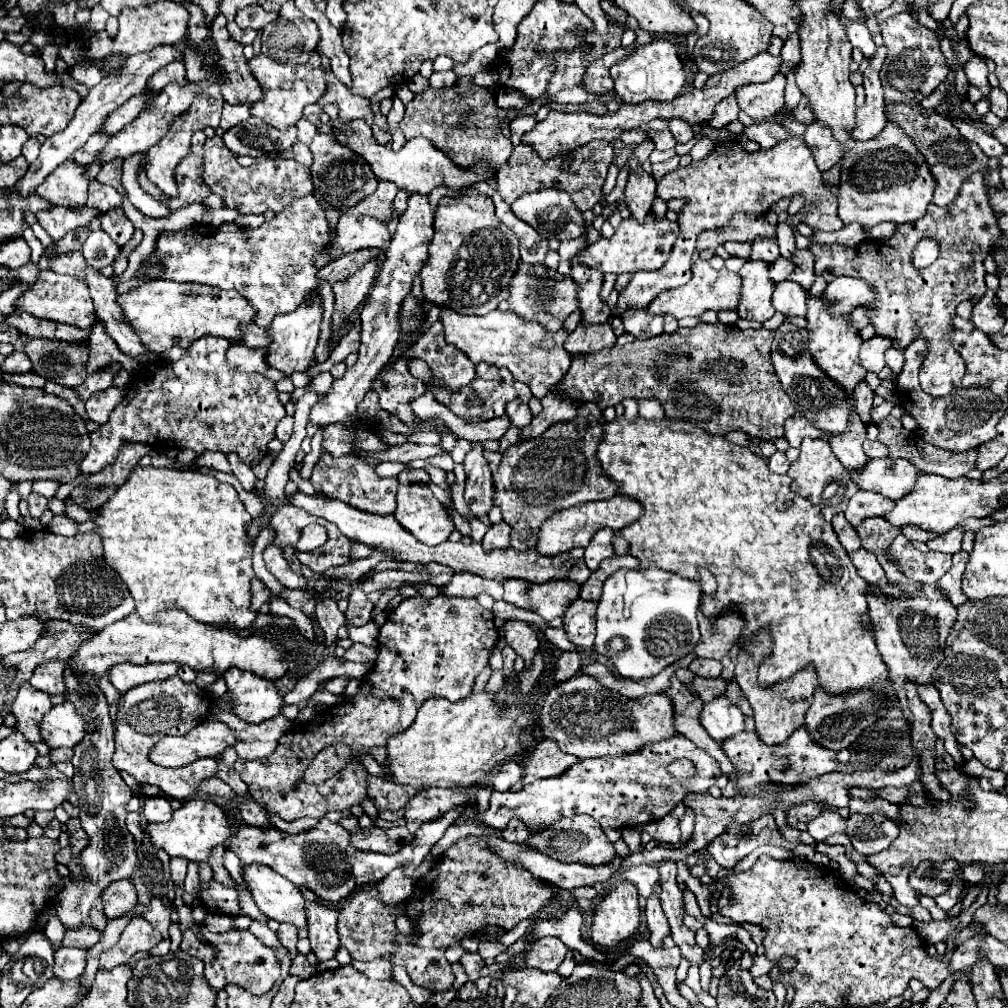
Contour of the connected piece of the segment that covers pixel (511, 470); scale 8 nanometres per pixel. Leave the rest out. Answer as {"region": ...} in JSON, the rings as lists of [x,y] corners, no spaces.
{"region":[[[584,418],[576,422],[584,424],[554,424],[542,436],[526,440],[520,446],[510,446],[504,452],[500,468],[494,472],[494,504],[512,528],[510,544],[516,550],[532,550],[540,524],[554,512],[590,500],[606,500],[616,494],[616,484],[602,474],[596,458],[596,446],[602,440],[602,420]]]}

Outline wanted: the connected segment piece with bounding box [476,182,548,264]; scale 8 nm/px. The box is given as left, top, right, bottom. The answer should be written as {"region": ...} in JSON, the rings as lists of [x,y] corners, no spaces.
{"region":[[[480,182],[476,184],[478,190],[482,190],[482,194],[490,196],[494,200],[496,206],[496,216],[516,234],[518,242],[520,242],[520,256],[524,262],[528,264],[538,264],[544,262],[544,254],[548,252],[548,240],[544,240],[534,228],[530,228],[528,224],[524,224],[522,220],[518,220],[510,206],[502,200],[502,196],[496,190],[496,184],[492,182]]]}

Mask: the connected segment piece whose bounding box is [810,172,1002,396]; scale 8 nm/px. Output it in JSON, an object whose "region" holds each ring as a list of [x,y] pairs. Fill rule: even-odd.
{"region":[[[974,172],[962,184],[954,204],[944,208],[930,204],[920,220],[900,224],[896,236],[890,240],[866,240],[852,248],[812,244],[810,250],[816,256],[816,274],[832,272],[858,276],[876,288],[876,300],[868,304],[874,308],[870,322],[876,326],[876,334],[894,340],[894,348],[906,348],[916,336],[928,340],[928,352],[919,372],[919,381],[926,394],[946,396],[960,386],[966,374],[966,364],[944,336],[954,332],[952,320],[956,316],[956,306],[964,300],[980,300],[986,294],[984,258],[1000,238],[1002,232],[984,192],[984,176],[982,172]],[[924,238],[934,238],[938,242],[940,256],[928,268],[914,268],[912,252]]]}

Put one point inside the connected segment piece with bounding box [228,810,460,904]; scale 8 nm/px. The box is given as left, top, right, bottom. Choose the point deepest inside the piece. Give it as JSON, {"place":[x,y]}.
{"place":[323,857]}

